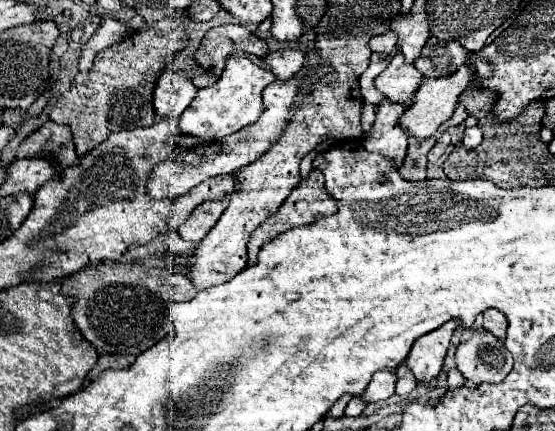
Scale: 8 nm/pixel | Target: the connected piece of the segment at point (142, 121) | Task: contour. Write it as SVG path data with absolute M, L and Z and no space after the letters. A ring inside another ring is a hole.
M161 19L147 31L137 31L119 43L99 51L93 67L77 73L69 93L63 93L49 111L49 119L71 127L79 157L95 149L111 133L123 129L149 127L155 123L153 89L159 73L173 63L177 53L187 47L189 31L181 19ZM159 33L159 37L155 35Z

